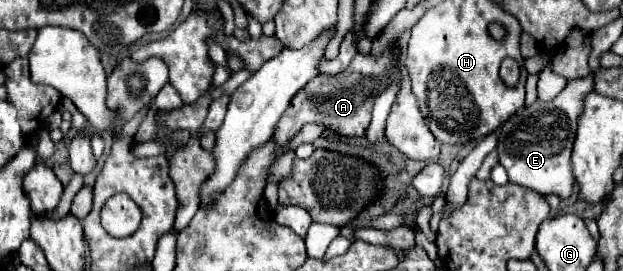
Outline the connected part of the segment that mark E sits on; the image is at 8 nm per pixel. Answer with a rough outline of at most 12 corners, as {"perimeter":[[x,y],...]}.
{"perimeter":[[592,74],[498,132],[510,182],[570,198]]}

